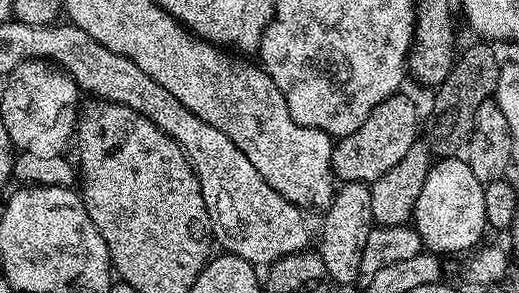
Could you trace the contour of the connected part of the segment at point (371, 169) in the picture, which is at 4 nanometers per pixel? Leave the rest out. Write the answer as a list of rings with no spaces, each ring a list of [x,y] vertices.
[[[397,92],[387,98],[374,112],[370,112],[368,119],[350,136],[339,139],[332,148],[332,172],[341,183],[362,182],[371,184],[378,181],[410,148],[417,145],[416,138],[416,106],[404,95]]]

